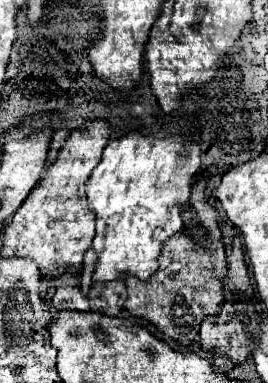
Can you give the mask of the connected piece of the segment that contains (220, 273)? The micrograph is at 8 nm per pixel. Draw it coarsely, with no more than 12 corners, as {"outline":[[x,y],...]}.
{"outline":[[211,204],[207,250],[165,244],[149,282],[127,276],[127,312],[181,346],[225,302],[227,262]]}

